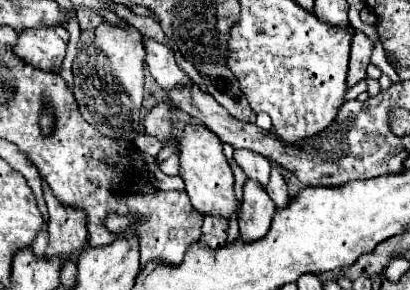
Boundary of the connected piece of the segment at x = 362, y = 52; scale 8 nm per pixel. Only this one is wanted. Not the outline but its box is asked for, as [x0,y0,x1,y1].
[348,30,372,88]

